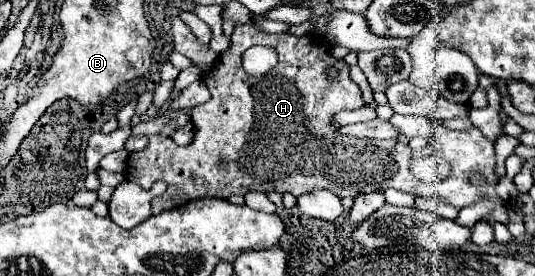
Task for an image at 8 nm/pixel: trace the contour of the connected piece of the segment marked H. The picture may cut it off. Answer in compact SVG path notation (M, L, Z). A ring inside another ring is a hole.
M249 21L249 23L245 23L245 25L235 25L235 31L233 31L233 37L231 37L231 47L229 47L229 51L227 51L225 55L221 55L221 57L217 59L217 63L207 71L203 83L207 85L207 89L209 89L209 93L211 93L211 99L209 99L207 103L203 103L203 105L193 107L193 121L195 121L195 139L193 139L193 143L189 143L187 147L179 147L179 145L175 145L175 143L173 143L171 139L167 139L167 137L153 135L153 137L149 137L149 145L147 145L143 151L129 153L129 161L127 161L127 179L129 179L129 181L141 185L143 189L151 189L151 185L153 185L155 181L165 181L165 183L167 183L165 193L159 195L159 197L153 197L153 201L151 201L151 207L153 207L153 213L155 213L155 215L159 215L159 213L163 213L163 211L169 211L169 209L175 209L175 207L179 207L179 205L185 205L187 201L199 199L199 197L219 197L219 199L227 199L229 195L235 195L235 193L237 193L237 195L245 195L247 191L251 191L251 187L253 187L253 191L261 191L261 193L267 193L267 191L275 189L277 193L291 193L291 195L295 195L295 197L299 197L299 195L303 195L303 193L309 193L309 191L313 191L313 189L329 189L329 191L333 191L333 193L339 195L339 197L355 197L355 195L359 195L359 193L371 193L371 191L379 191L379 193L381 193L381 191L385 191L387 187L393 187L393 189L399 189L399 191L407 191L407 193L411 193L411 195L415 195L415 197L441 195L441 197L445 197L449 203L453 203L457 209L463 209L465 205L477 203L477 201L481 199L481 193L489 193L489 195L493 195L493 199L495 199L497 203L495 203L493 215L491 215L487 221L489 221L489 223L493 223L493 221L507 223L507 205L505 205L505 203L499 203L501 199L499 199L497 193L495 193L495 185L497 185L497 177L495 177L495 147L493 147L495 143L489 141L489 139L485 139L483 133L481 133L477 127L471 127L469 131L451 131L451 129L439 125L437 131L435 131L435 137L429 139L429 143L425 145L425 151L419 151L419 153L425 153L425 155L441 155L443 159L447 159L447 161L451 163L451 175L449 175L445 181L441 181L441 183L423 183L421 179L417 179L417 177L409 171L409 161L411 161L411 157L413 157L409 145L401 145L401 143L395 141L395 139L389 139L389 141L373 141L373 139L363 139L363 137L347 137L347 135L339 133L337 129L331 129L331 125L333 125L333 115L335 115L335 113L339 113L339 111L343 111L343 109L357 109L357 107L363 105L363 99L361 99L361 89L359 89L359 85L353 83L353 79L349 77L349 65L347 65L345 61L337 61L337 59L331 55L331 45L329 45L325 39L321 39L319 35L315 35L315 33L297 37L297 35L289 35L289 33L265 33L265 31L261 31L253 21ZM253 45L267 45L267 47L275 49L277 55L279 55L279 63L277 63L267 75L251 77L251 75L247 75L247 71L243 69L241 57L243 57L243 53L245 53L249 47L253 47ZM329 67L337 67L337 77L335 77L335 79L331 79L331 77L327 75L327 69L329 69ZM465 171L471 171L471 175L473 175L473 173L485 175L485 185L489 185L489 187L475 187L475 185L471 185L471 183L465 179Z

